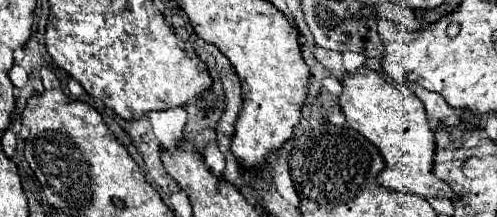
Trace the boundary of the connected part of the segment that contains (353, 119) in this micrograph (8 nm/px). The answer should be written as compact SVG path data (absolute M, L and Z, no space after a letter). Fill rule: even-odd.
M359 67L355 73L347 73L341 81L343 93L339 95L339 105L347 117L347 123L357 129L363 137L373 141L385 159L385 169L379 175L379 183L407 193L417 193L421 197L443 195L455 199L453 189L431 171L435 155L435 139L429 129L423 103L405 85L387 83L379 73L369 67Z

